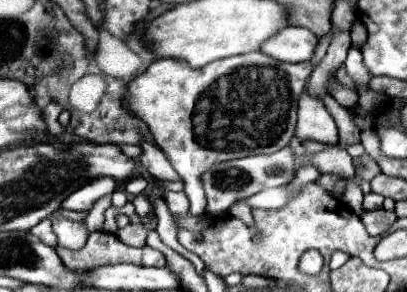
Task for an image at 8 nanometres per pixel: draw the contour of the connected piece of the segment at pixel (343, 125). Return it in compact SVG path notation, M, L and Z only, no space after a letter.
M329 94L323 96L322 101L337 124L339 131L338 143L345 145L360 142L360 130L355 125L349 110L341 106Z

